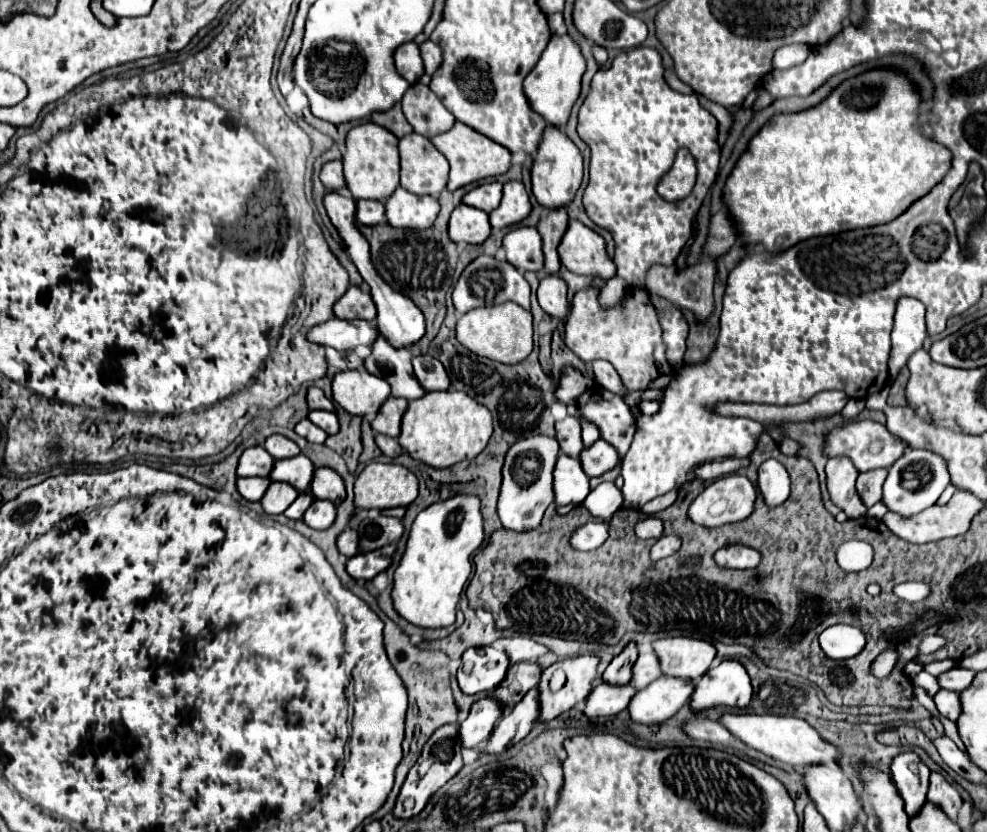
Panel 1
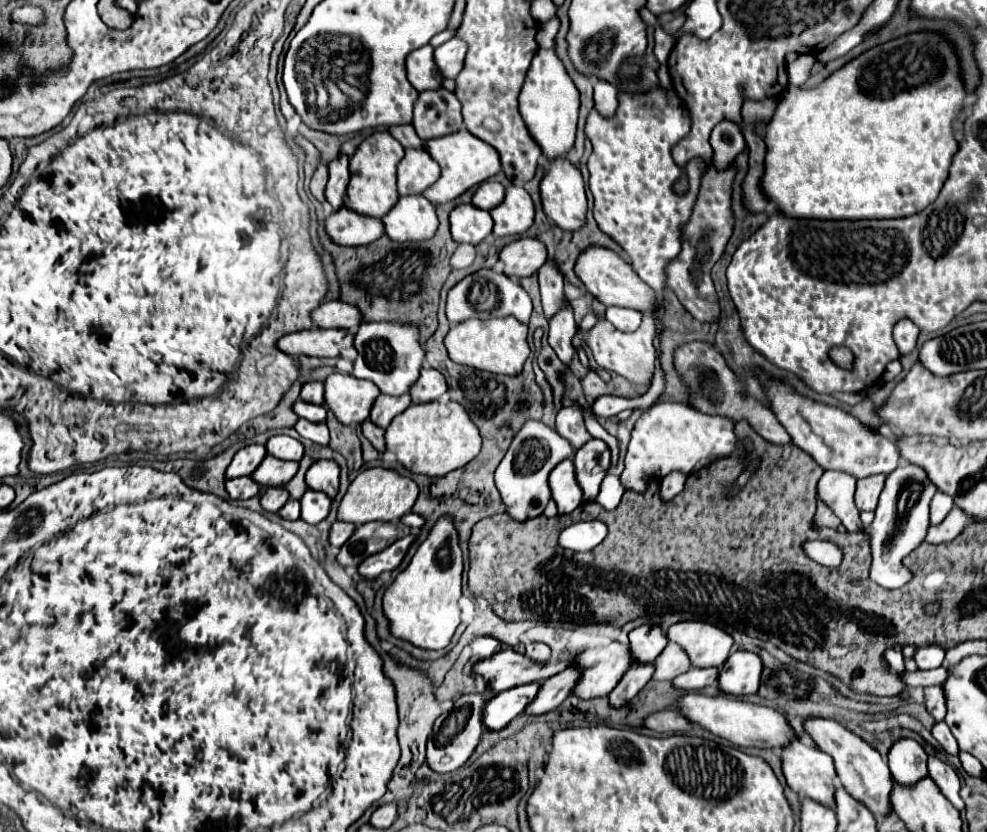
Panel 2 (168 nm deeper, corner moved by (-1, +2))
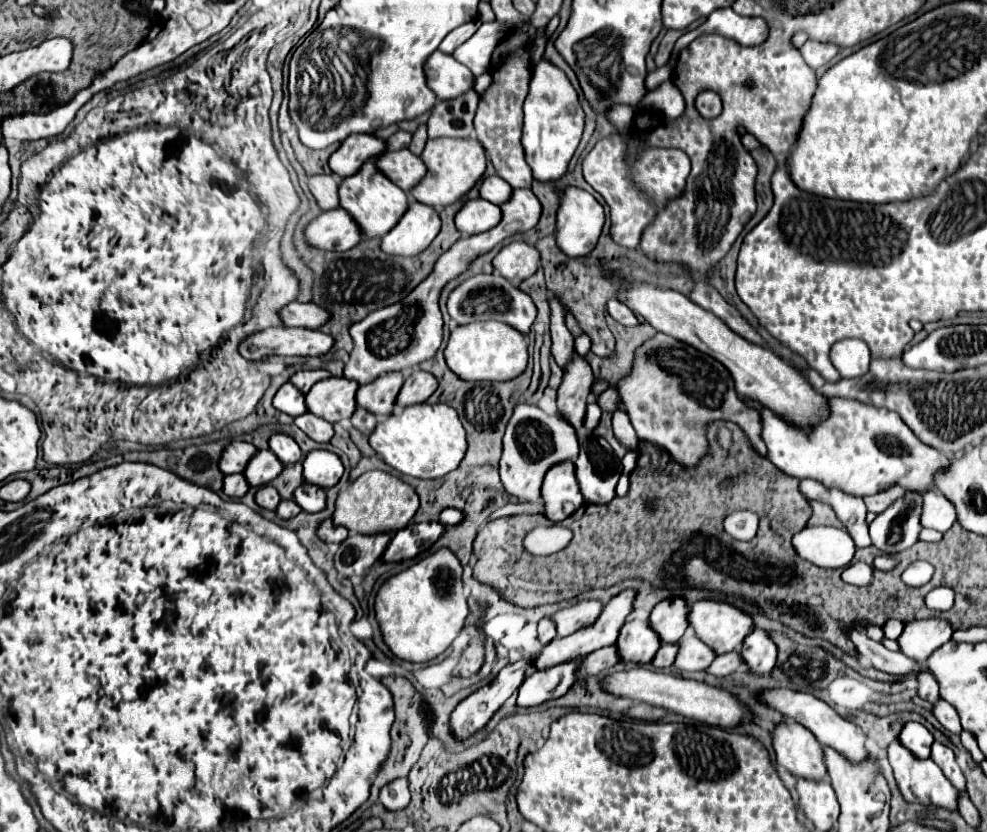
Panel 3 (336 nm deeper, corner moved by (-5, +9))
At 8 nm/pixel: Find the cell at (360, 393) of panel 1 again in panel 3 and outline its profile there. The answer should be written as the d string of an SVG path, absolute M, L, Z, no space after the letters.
M331 376L317 382L305 394L307 408L331 424L347 420L357 410L357 390L359 382L351 382L345 376Z

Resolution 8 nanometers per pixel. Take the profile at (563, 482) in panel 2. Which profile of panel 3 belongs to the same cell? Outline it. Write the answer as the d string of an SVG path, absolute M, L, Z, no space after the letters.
M559 462L553 466L543 482L541 488L543 500L545 500L545 516L553 522L565 520L573 510L577 510L583 504L583 496L575 478L575 464Z

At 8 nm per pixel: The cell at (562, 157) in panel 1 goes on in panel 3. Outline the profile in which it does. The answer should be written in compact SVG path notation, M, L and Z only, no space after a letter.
M575 186L565 188L561 194L559 210L557 210L557 246L571 258L589 254L597 244L603 222L605 222L603 206L587 190L575 188Z

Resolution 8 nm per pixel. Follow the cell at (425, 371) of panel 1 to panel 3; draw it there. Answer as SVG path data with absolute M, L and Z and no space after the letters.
M415 370L403 384L397 404L401 408L425 402L433 392L437 390L437 380L433 380L433 374L425 374L425 370Z

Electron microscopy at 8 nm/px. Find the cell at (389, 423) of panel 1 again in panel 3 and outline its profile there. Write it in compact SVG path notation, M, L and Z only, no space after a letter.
M401 372L397 374L383 374L373 384L361 386L357 390L357 404L377 416L391 414L397 394L401 392L401 386L405 382L405 376Z

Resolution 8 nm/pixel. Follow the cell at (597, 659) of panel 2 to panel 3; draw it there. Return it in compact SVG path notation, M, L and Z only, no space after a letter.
M639 620L625 622L617 638L617 652L621 654L621 662L647 664L651 662L659 646L661 646L659 636L649 628L647 622Z

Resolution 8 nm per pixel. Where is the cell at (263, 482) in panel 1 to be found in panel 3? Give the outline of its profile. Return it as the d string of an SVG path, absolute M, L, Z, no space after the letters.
M231 474L231 476L225 476L225 486L223 486L223 492L231 498L243 498L249 490L249 484L245 482L245 476L243 474Z

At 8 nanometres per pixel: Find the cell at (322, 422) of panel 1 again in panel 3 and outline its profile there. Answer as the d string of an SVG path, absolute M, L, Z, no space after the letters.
M291 382L283 384L273 400L273 406L289 416L301 416L307 412L307 406L305 406L305 394L301 394L301 390L297 390Z

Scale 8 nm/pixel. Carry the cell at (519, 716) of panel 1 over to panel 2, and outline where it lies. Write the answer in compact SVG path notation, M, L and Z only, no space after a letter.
M569 667L563 673L559 673L557 677L549 677L549 681L543 681L537 701L533 701L533 705L529 705L529 709L525 709L525 713L543 715L547 711L557 709L571 695L573 687L581 679L581 673L583 673L583 669Z

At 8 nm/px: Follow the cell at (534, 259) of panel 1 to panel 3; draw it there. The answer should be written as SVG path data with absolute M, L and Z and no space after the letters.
M511 242L499 250L493 260L495 270L513 284L533 276L539 268L541 252L527 242Z

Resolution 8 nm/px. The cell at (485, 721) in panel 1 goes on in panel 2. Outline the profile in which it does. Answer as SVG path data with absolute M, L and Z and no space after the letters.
M527 683L495 695L489 705L485 705L485 727L491 731L503 729L511 719L521 715L527 705L537 697L541 683Z

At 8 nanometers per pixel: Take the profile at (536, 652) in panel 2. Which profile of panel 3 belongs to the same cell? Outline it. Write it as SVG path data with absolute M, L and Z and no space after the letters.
M543 618L543 620L539 622L539 626L537 626L537 632L539 632L539 642L541 642L541 644L549 644L549 642L557 636L555 624L551 622L551 618Z

